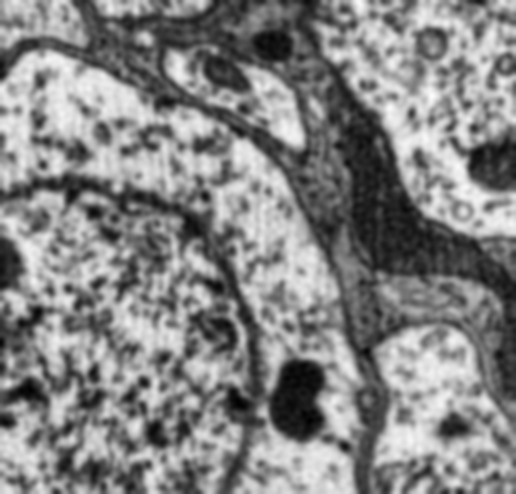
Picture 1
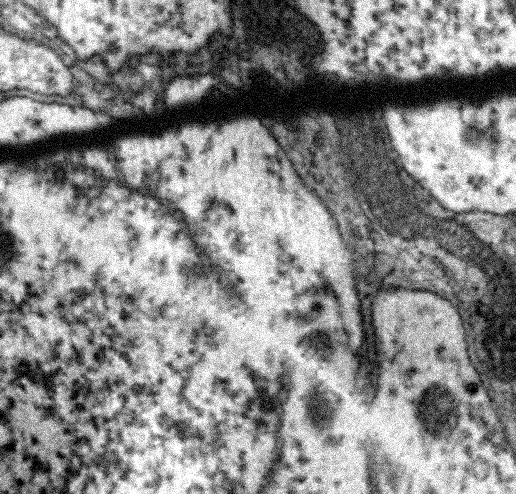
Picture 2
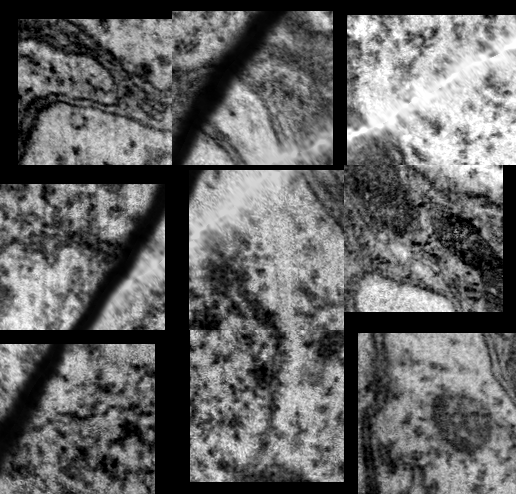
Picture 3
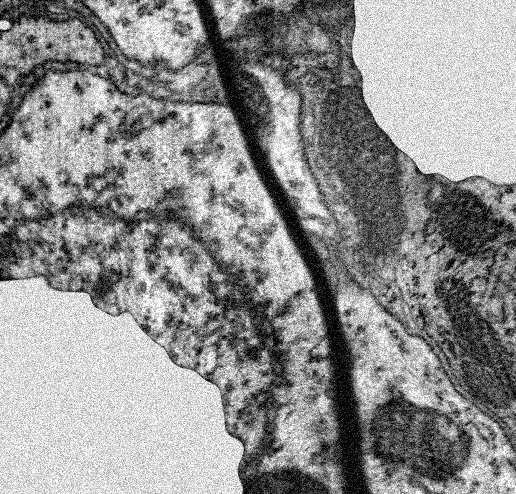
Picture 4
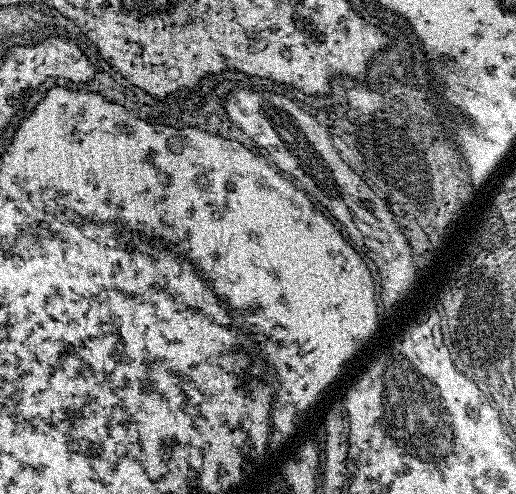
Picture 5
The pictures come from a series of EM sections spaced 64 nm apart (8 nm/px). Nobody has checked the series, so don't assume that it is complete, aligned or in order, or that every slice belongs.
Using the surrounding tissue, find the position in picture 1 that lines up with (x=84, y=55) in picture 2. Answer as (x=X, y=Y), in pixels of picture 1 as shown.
(x=104, y=18)

